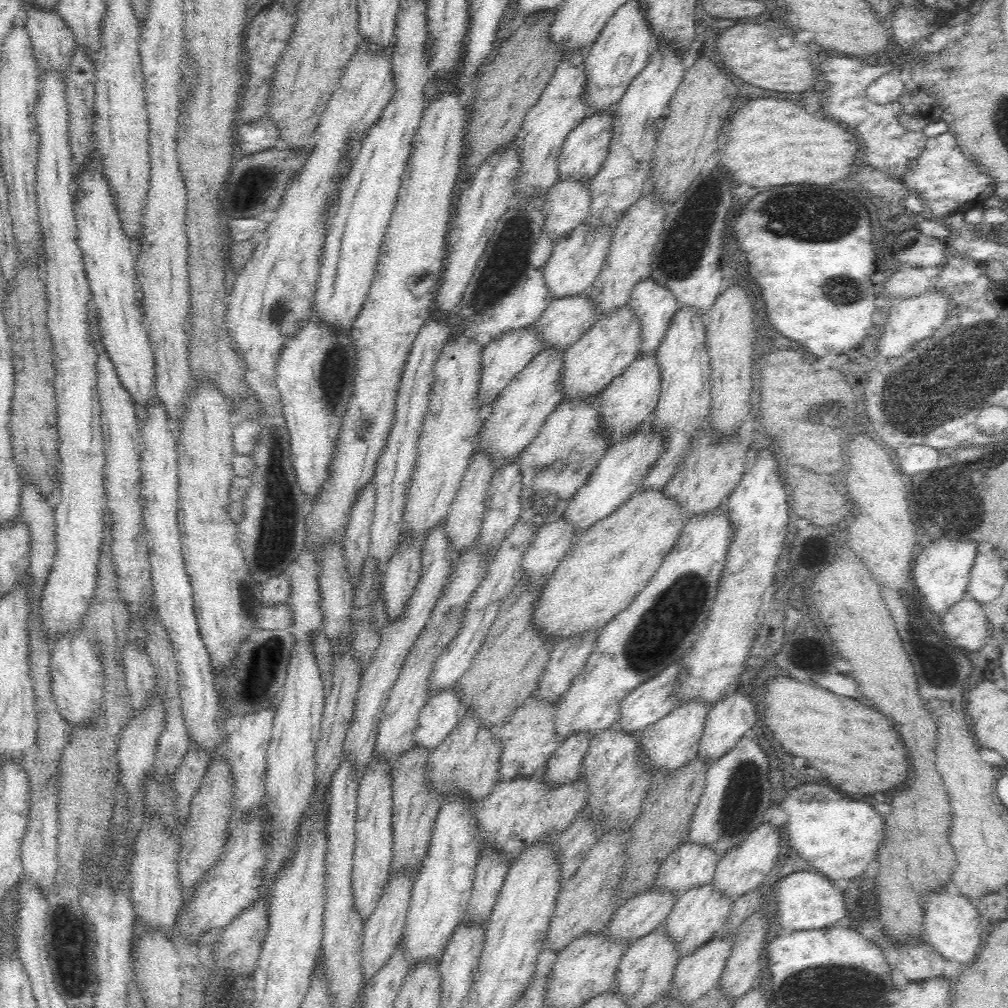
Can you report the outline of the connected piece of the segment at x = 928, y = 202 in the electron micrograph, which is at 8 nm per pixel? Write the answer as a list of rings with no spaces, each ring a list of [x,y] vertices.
[[[948,131],[928,139],[922,154],[909,161],[900,179],[912,193],[920,197],[923,208],[930,210],[935,220],[949,214],[966,213],[972,208],[982,209],[994,197],[995,182],[992,177],[960,152],[955,136]]]

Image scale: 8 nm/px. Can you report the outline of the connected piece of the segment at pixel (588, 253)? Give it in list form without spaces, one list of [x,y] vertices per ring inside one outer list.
[[[590,223],[579,224],[567,236],[553,246],[550,258],[543,268],[543,277],[552,299],[564,298],[574,295],[586,295],[592,288],[593,281],[598,276],[604,258],[608,254],[612,230],[606,227],[597,231],[590,229]]]

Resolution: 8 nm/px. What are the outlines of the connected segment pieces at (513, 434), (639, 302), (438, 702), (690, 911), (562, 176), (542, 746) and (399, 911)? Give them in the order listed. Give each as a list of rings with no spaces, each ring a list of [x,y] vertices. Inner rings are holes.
[[[543,350],[526,366],[512,383],[504,388],[499,398],[490,406],[491,412],[482,420],[476,432],[473,454],[485,454],[491,460],[493,474],[508,464],[516,464],[521,452],[535,439],[538,431],[563,402],[561,396],[561,367],[563,352]]]
[[[650,278],[634,287],[628,305],[640,322],[641,342],[637,359],[656,358],[679,304],[666,287],[660,287]]]
[[[456,684],[430,697],[418,712],[412,744],[430,754],[456,728],[461,719],[460,699]]]
[[[712,884],[689,890],[674,903],[663,928],[675,945],[675,950],[678,954],[676,966],[686,956],[690,956],[698,948],[702,948],[701,946],[710,939],[720,935],[730,908],[730,899],[726,895],[722,895],[722,893],[715,892]]]
[[[616,106],[611,108],[609,113],[594,113],[587,116],[572,132],[567,136],[561,152],[558,156],[558,181],[574,179],[584,183],[590,182],[591,178],[598,172],[600,164],[604,162],[604,156],[608,154],[608,144],[612,138],[614,112]]]
[[[536,695],[530,696],[511,716],[511,719],[493,732],[496,743],[500,745],[498,782],[514,779],[531,779],[546,767],[546,762],[560,746],[554,731],[554,716],[557,703],[538,701]]]
[[[407,874],[394,876],[392,880],[389,880],[386,888],[384,888],[384,892],[372,916],[364,923],[360,964],[361,975],[365,983],[374,978],[378,974],[378,971],[383,969],[383,966],[387,964],[388,959],[394,956],[394,952],[398,950],[398,946],[402,942],[412,888],[413,882],[411,882]]]

